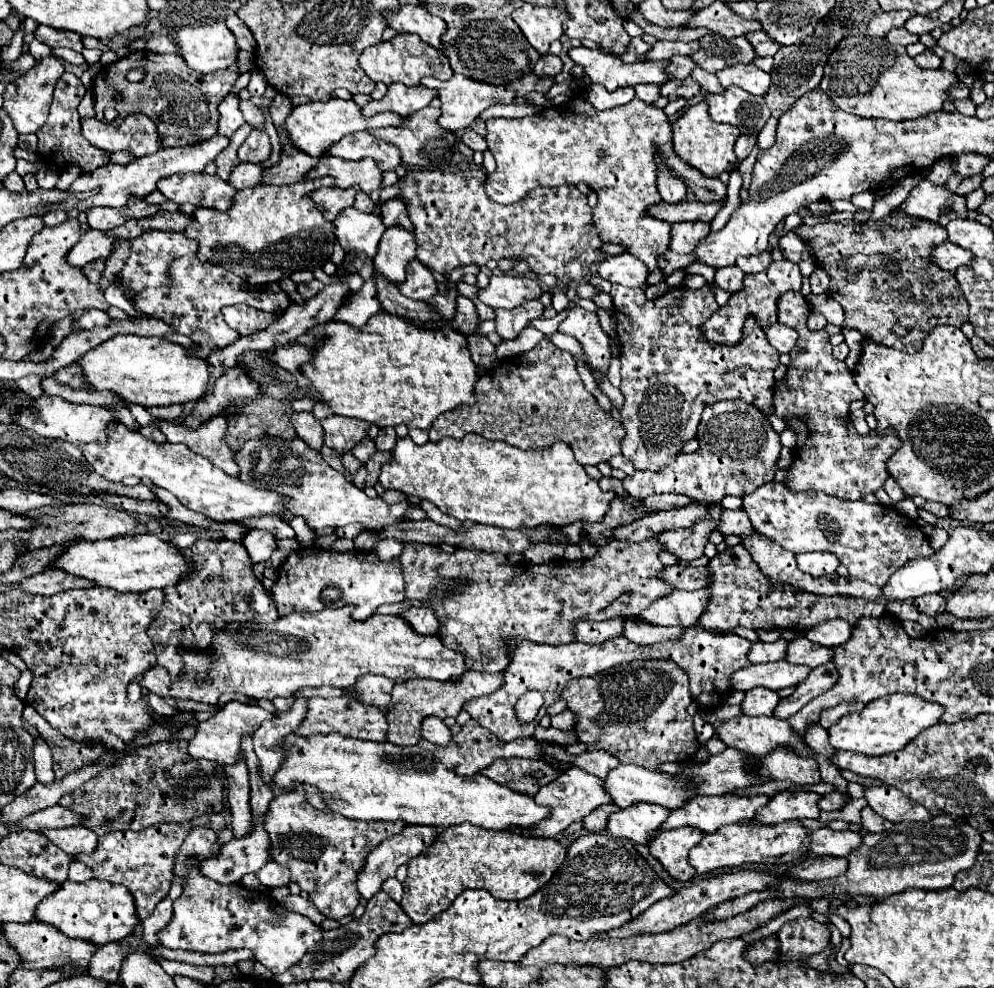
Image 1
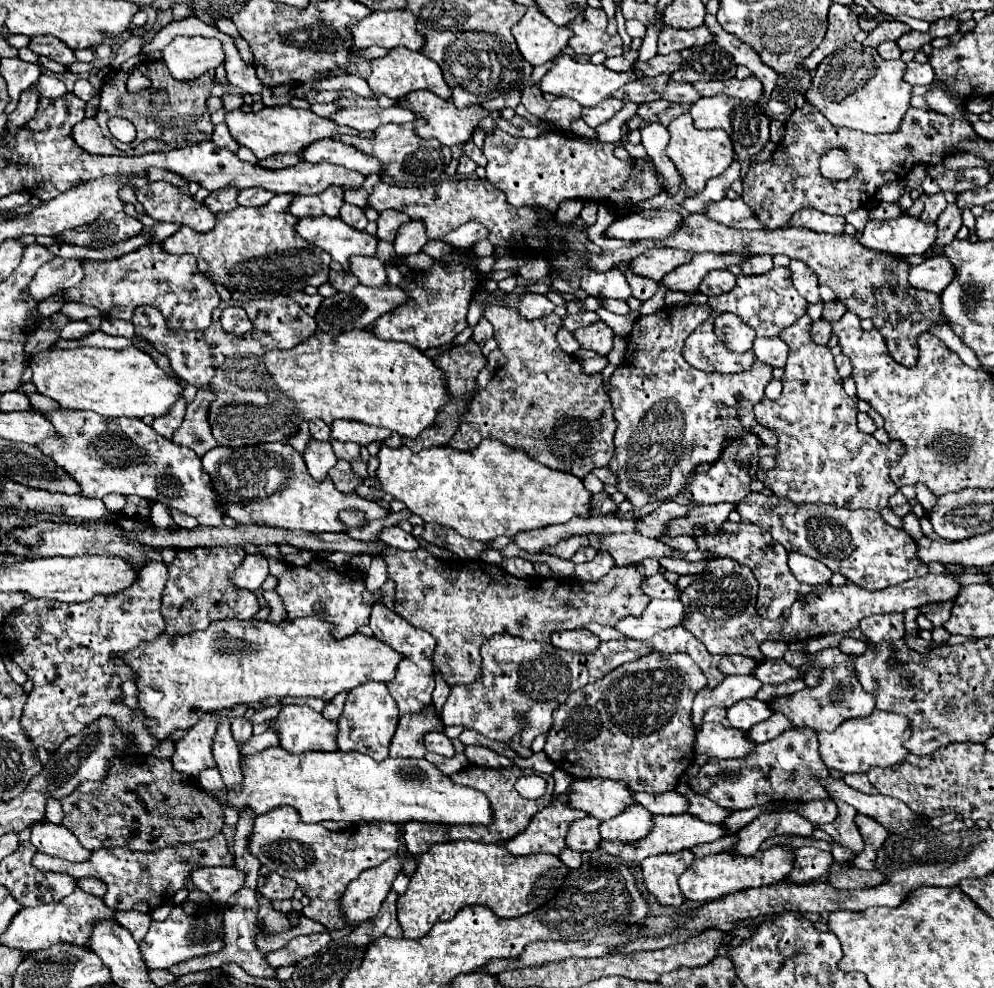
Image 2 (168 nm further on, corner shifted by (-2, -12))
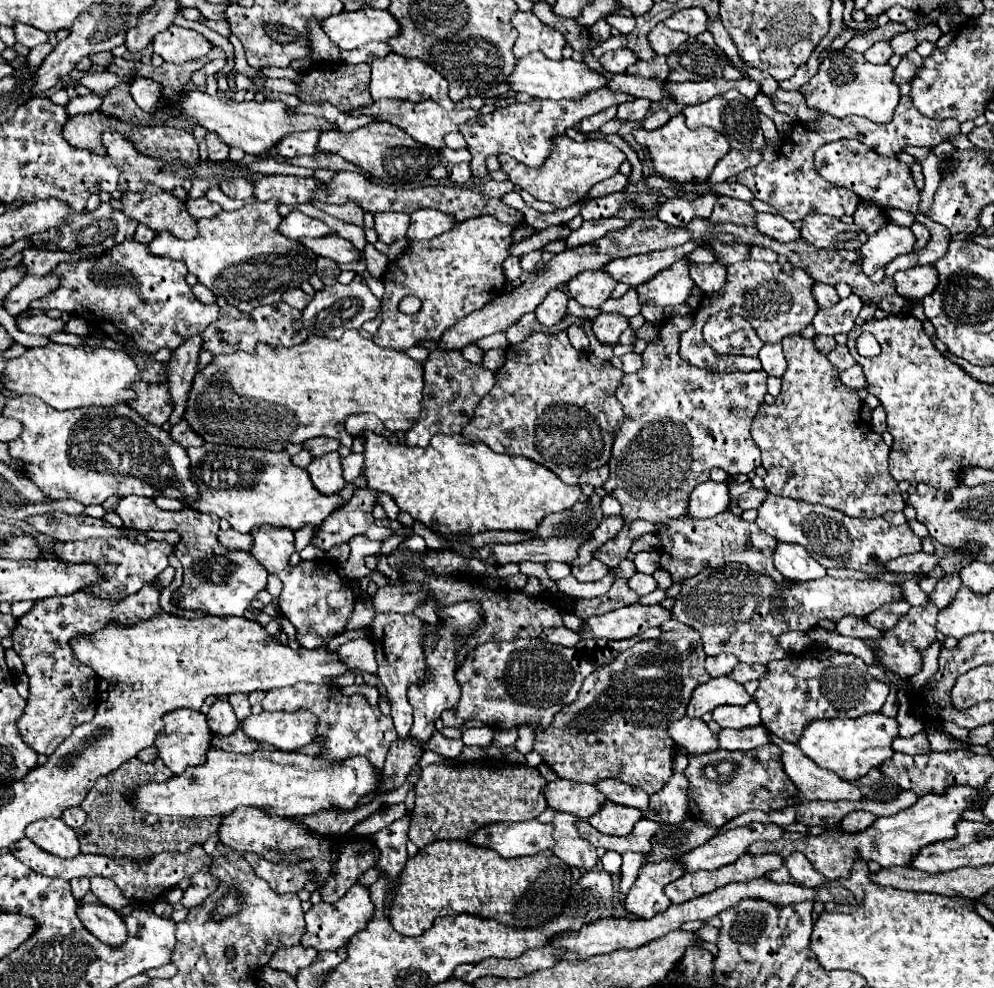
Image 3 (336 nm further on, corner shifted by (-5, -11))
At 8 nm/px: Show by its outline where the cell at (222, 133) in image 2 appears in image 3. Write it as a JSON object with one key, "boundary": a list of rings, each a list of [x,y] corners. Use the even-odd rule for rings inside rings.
{"boundary":[[[206,135],[206,147],[208,147],[208,159],[210,161],[224,161],[228,159],[228,145],[220,143],[220,139],[216,139],[216,135]]]}

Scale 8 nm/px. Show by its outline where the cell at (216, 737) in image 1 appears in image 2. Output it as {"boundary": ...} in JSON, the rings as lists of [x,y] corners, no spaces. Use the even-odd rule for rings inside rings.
{"boundary":[[[219,714],[201,716],[201,720],[193,728],[189,728],[187,736],[175,744],[171,762],[177,772],[199,776],[205,768],[217,768],[217,762],[213,758],[213,738],[217,726]]]}

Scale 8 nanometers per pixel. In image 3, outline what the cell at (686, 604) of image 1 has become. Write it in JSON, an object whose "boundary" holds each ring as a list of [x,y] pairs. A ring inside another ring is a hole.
{"boundary":[[[628,605],[608,615],[584,619],[582,629],[578,631],[580,639],[630,639],[648,627],[658,627],[670,619],[670,611],[660,605]]]}

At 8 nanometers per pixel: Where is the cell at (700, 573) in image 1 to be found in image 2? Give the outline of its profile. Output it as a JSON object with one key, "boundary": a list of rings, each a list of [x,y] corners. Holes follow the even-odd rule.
{"boundary":[[[655,574],[645,580],[643,590],[649,598],[679,598],[681,590],[677,584],[671,584],[663,574]]]}

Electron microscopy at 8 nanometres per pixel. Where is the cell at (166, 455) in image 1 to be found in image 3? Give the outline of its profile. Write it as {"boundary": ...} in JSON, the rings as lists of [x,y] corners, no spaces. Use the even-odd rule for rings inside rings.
{"boundary":[[[34,395],[6,397],[6,405],[2,409],[2,417],[18,419],[22,423],[22,433],[18,439],[8,443],[8,453],[14,459],[24,461],[24,475],[40,487],[40,491],[56,501],[56,499],[76,499],[82,505],[104,503],[108,497],[128,497],[128,495],[144,495],[144,497],[174,497],[174,499],[196,499],[196,485],[190,481],[190,465],[186,449],[172,443],[170,435],[160,427],[148,423],[128,405],[122,407],[80,407],[70,411],[58,411],[44,403]]]}

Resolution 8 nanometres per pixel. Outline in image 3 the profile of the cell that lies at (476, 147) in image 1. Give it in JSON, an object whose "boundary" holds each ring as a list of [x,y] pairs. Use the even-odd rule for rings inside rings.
{"boundary":[[[458,163],[458,165],[454,165],[454,167],[452,167],[452,171],[450,171],[450,177],[448,177],[448,179],[450,179],[454,185],[464,185],[470,177],[472,177],[472,173],[470,173],[468,163]]]}

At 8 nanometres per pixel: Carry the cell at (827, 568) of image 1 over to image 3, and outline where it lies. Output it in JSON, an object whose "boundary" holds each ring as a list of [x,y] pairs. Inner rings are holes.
{"boundary":[[[778,543],[772,555],[774,567],[786,577],[796,581],[820,579],[826,575],[826,569],[808,555],[808,551],[798,543]]]}

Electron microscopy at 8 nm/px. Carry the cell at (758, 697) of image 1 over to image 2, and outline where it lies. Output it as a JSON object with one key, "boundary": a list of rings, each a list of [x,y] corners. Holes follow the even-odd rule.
{"boundary":[[[757,698],[741,700],[727,710],[727,720],[731,722],[731,726],[741,728],[741,730],[749,730],[755,724],[759,724],[771,716],[773,716],[773,710]]]}

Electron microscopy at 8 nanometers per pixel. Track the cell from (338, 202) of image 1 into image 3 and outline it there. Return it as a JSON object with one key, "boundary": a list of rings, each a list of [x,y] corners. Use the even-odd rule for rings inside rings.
{"boundary":[[[268,175],[252,181],[254,197],[258,201],[278,201],[286,205],[298,205],[314,199],[312,191],[322,187],[314,177],[290,177],[290,175]]]}

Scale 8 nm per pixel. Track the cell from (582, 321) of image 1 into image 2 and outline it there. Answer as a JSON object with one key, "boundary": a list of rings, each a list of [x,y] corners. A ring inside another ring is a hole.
{"boundary":[[[601,320],[591,326],[575,330],[573,336],[581,344],[583,350],[593,350],[599,356],[607,356],[613,348],[613,330]]]}

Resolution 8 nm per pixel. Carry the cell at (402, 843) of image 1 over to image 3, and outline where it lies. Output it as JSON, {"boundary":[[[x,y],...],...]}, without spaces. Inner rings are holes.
{"boundary":[[[356,883],[334,905],[332,903],[312,905],[312,909],[306,913],[306,931],[300,939],[300,945],[312,947],[316,951],[336,951],[344,947],[352,939],[352,935],[356,935],[356,931],[362,931],[366,927],[372,913],[374,913],[374,905],[370,901],[368,887],[360,887]]]}

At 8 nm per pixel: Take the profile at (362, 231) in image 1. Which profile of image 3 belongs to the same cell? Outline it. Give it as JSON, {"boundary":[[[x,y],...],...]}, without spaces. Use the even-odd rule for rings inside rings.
{"boundary":[[[290,211],[286,217],[282,217],[278,231],[288,239],[298,239],[298,241],[304,237],[324,237],[332,233],[332,229],[326,223],[310,219],[300,211]]]}

